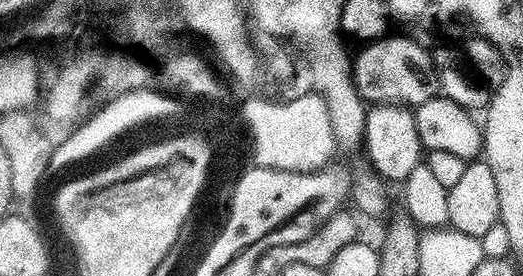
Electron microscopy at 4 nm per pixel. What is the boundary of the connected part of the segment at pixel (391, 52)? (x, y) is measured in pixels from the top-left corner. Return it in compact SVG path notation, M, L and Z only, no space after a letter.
M385 35L369 41L360 54L351 62L352 81L356 90L368 103L401 103L415 107L437 96L440 75L433 53L427 44L416 42L411 37Z

